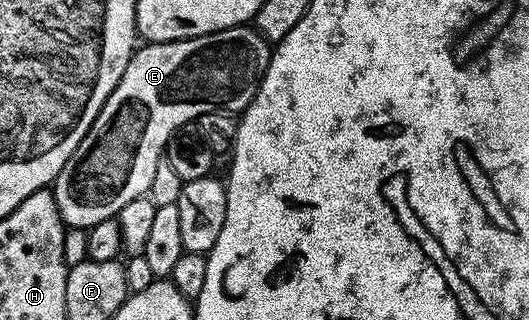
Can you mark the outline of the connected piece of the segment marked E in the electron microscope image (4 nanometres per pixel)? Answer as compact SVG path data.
M251 26L226 28L204 36L191 36L187 40L160 44L147 42L136 47L129 66L125 66L125 74L121 74L121 82L117 82L101 106L93 126L85 138L81 138L77 150L73 150L69 162L65 162L59 177L53 181L55 201L64 225L90 230L97 222L112 219L119 214L115 212L133 203L138 196L146 197L151 191L153 174L157 174L157 162L164 155L173 133L210 112L242 113L255 97L263 71L271 61L272 51L267 37Z

